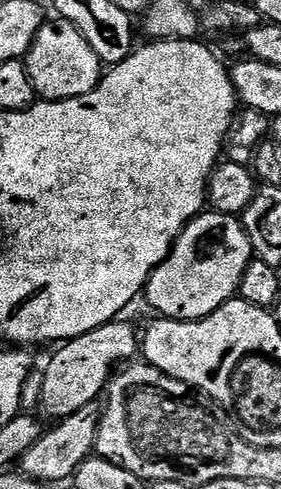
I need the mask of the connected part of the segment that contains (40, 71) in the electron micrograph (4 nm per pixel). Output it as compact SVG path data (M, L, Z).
M46 21L23 59L37 98L46 102L62 102L83 96L94 90L103 77L103 63L99 56L95 56L95 48L87 44L70 22L56 21Z

